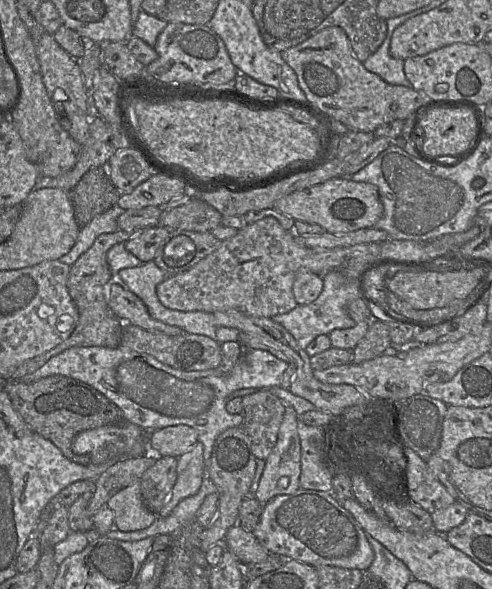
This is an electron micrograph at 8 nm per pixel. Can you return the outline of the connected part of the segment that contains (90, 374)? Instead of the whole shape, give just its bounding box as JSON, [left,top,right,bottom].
[18,345,316,542]

